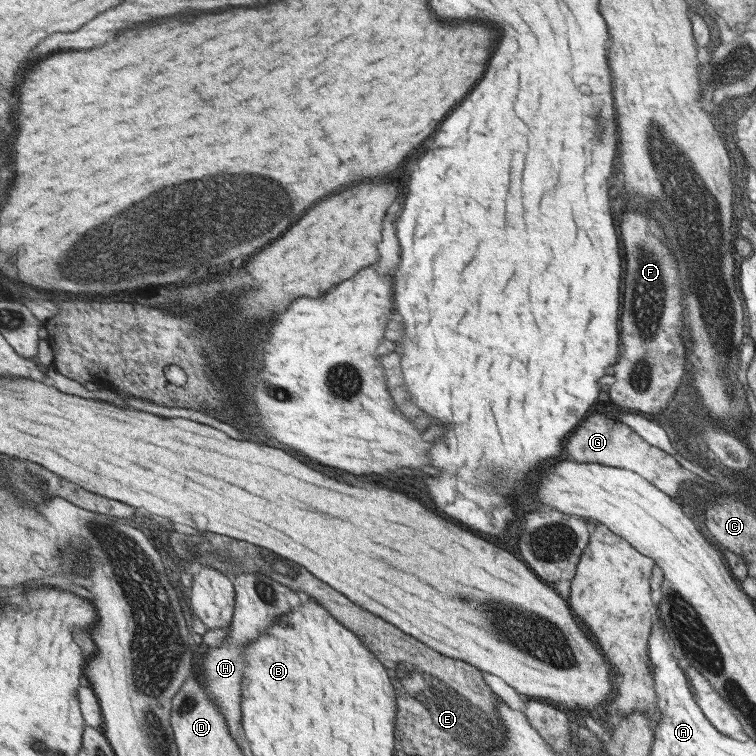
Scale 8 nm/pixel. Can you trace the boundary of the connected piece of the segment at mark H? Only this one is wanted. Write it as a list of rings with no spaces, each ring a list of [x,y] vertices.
[[[255,572],[254,574],[239,574],[236,579],[233,579],[235,585],[235,592],[237,592],[237,604],[235,605],[234,622],[230,627],[229,638],[225,639],[225,642],[219,647],[210,647],[208,653],[205,656],[205,662],[203,662],[203,670],[205,672],[205,687],[209,691],[209,695],[213,697],[215,703],[221,707],[221,712],[226,716],[227,723],[230,731],[233,733],[235,740],[241,744],[239,739],[239,724],[242,728],[243,720],[243,682],[246,680],[247,670],[247,645],[253,643],[255,639],[259,639],[259,635],[263,635],[271,625],[279,623],[279,619],[283,618],[283,615],[290,614],[291,610],[299,606],[302,602],[302,595],[291,590],[287,585],[280,584],[268,578],[261,572]]]

